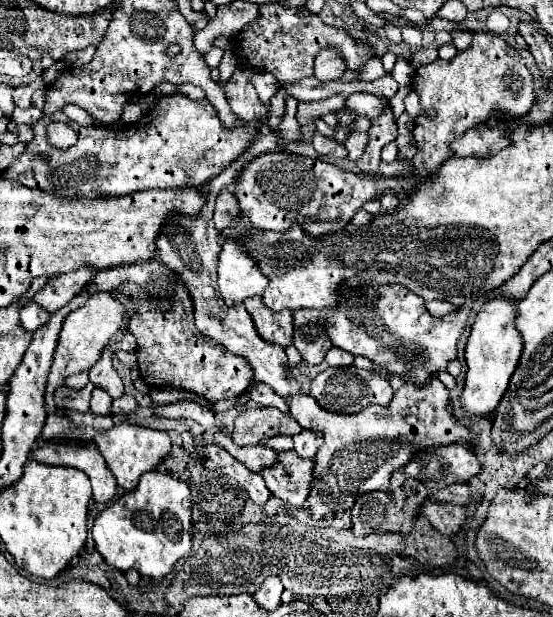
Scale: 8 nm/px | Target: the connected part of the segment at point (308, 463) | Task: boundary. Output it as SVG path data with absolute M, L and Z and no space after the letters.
M279 452L279 464L261 476L275 498L301 508L313 482L311 470L313 460L303 460L295 452Z

